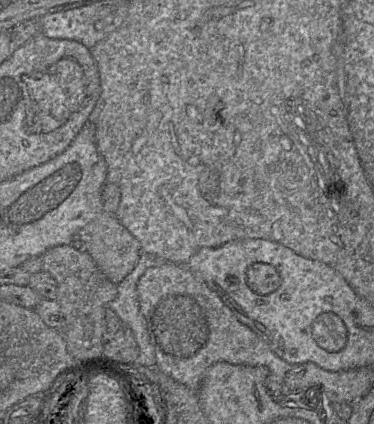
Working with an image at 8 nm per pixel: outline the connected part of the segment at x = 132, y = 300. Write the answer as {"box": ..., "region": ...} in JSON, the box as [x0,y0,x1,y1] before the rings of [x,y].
{"box":[109,253,168,367],"region":[[[142,253],[133,271],[117,285],[117,296],[109,303],[109,308],[131,328],[138,343],[139,356],[135,363],[147,367],[156,367],[156,355],[150,342],[146,319],[140,309],[137,284],[146,269],[164,262],[168,261],[148,253]]]}

